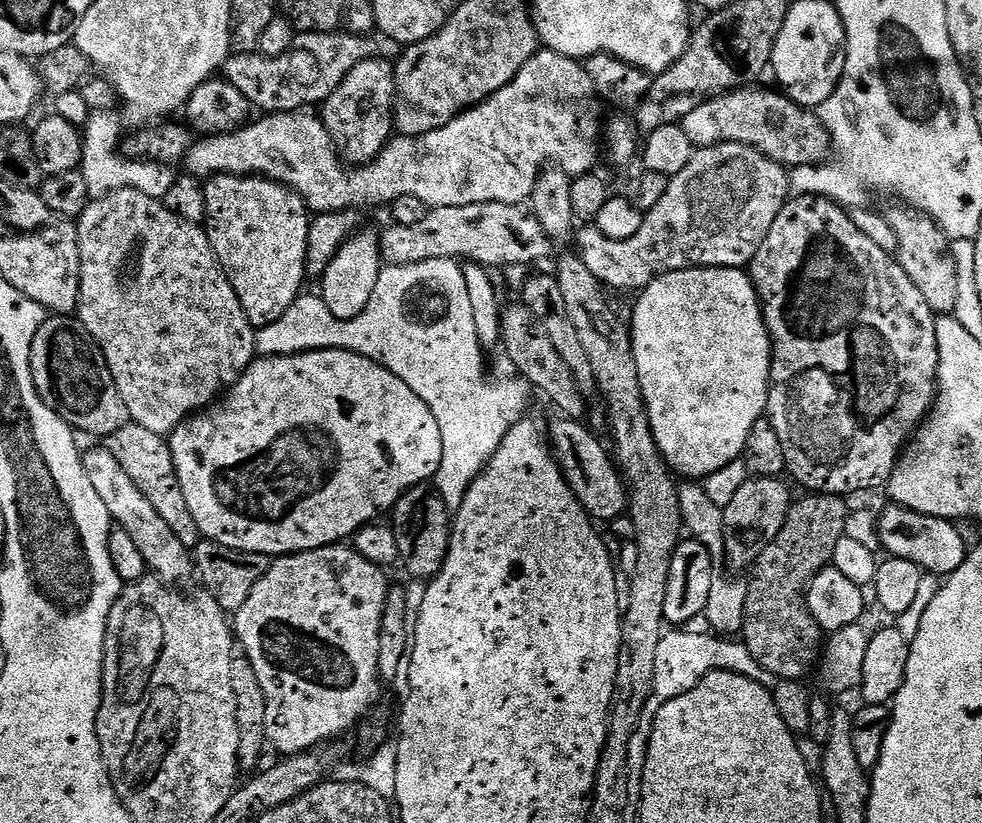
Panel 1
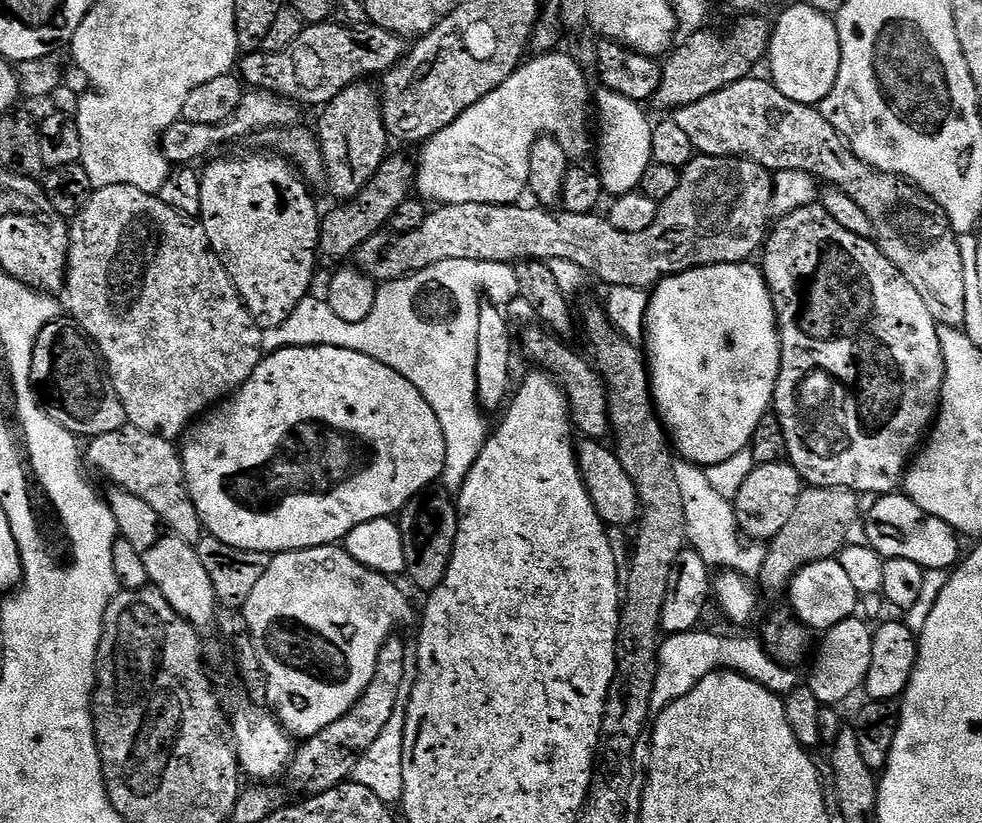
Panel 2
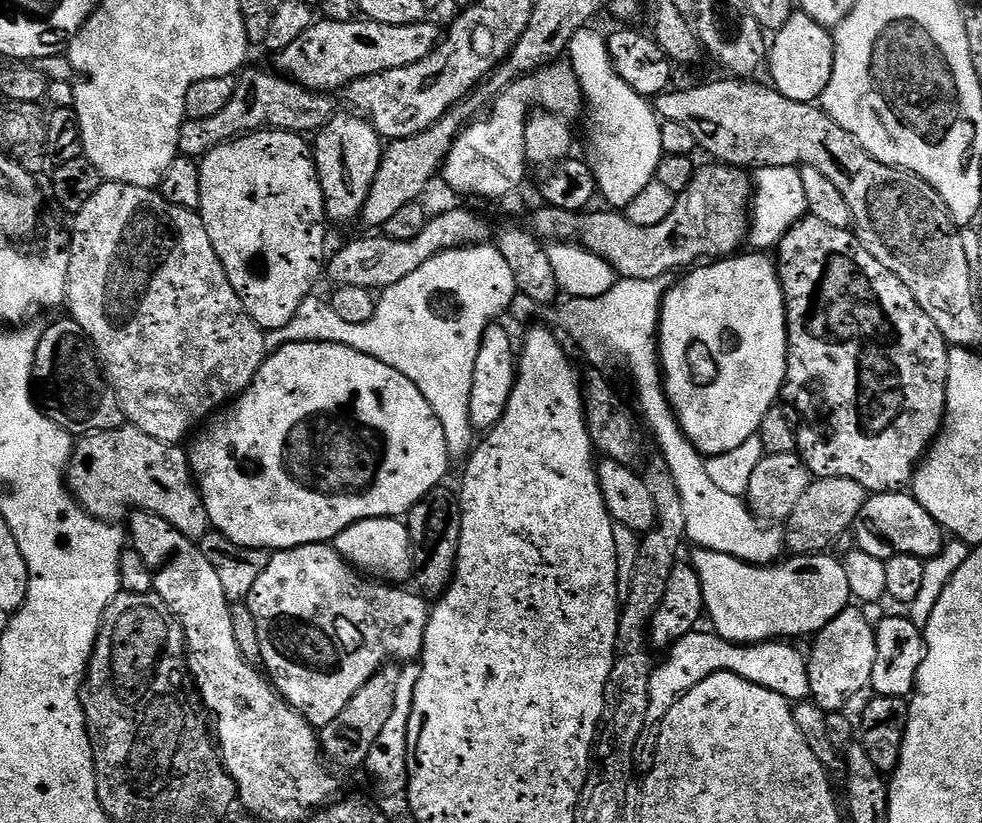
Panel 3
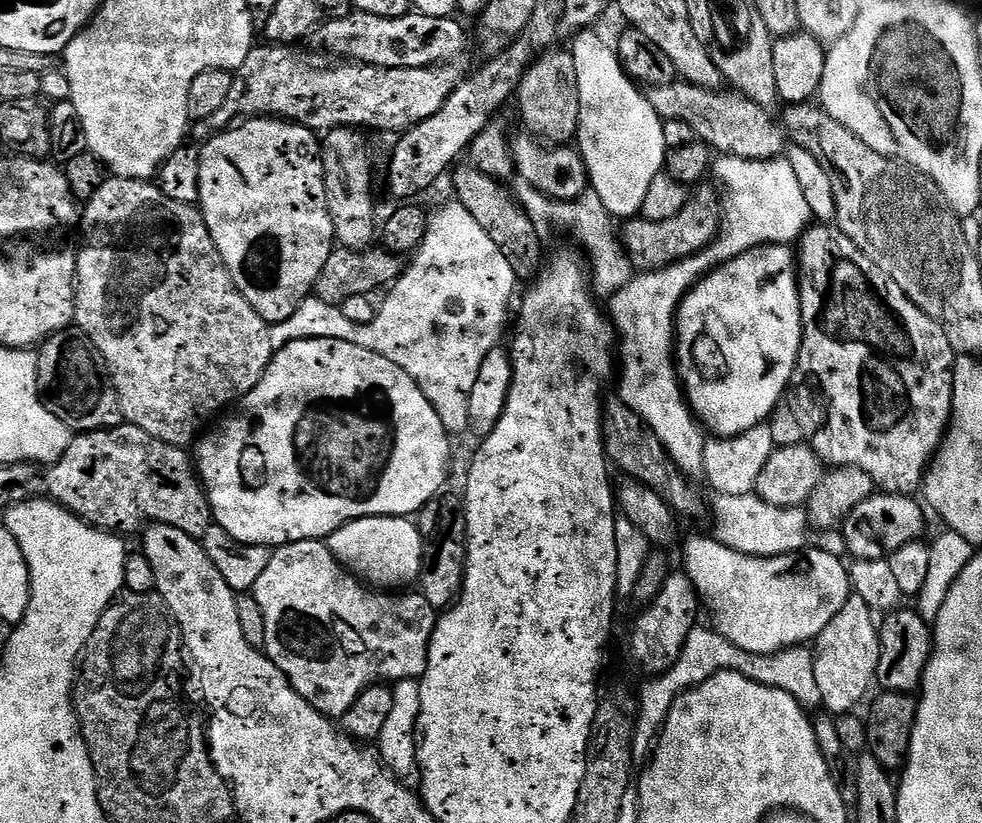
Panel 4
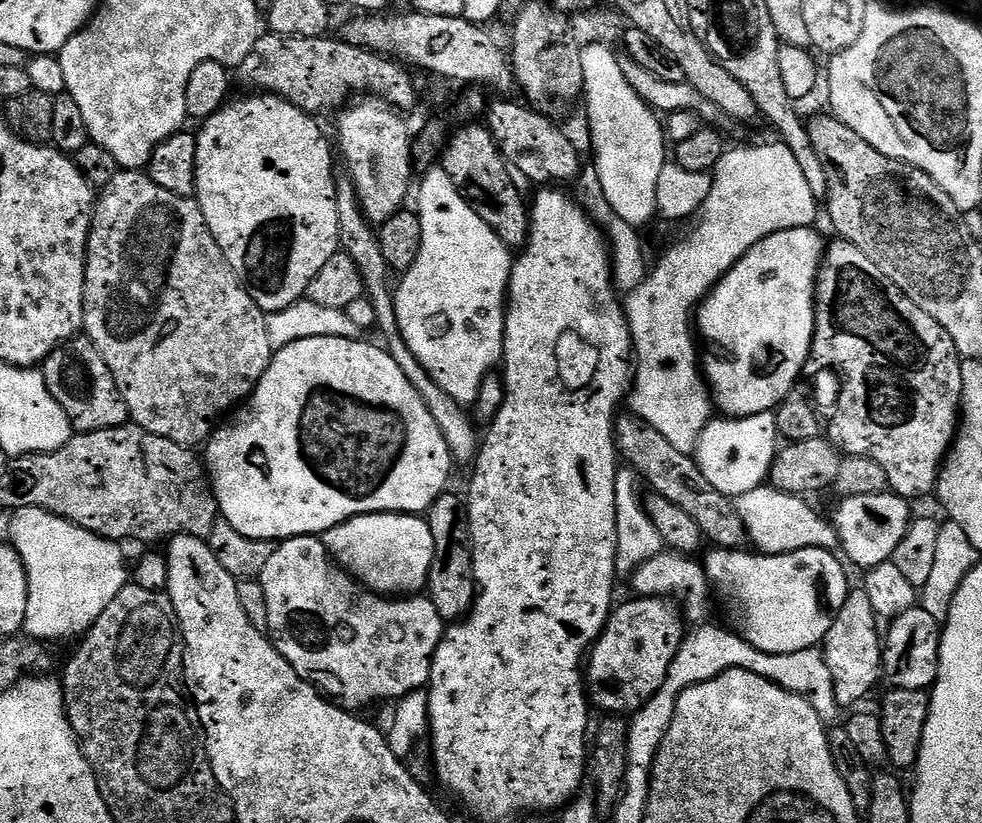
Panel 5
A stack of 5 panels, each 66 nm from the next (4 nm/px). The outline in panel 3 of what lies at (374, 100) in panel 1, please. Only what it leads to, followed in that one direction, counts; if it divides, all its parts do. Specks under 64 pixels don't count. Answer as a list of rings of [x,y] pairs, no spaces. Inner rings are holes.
[[[347,111],[333,113],[331,119],[314,136],[316,173],[322,186],[324,209],[333,225],[361,219],[385,149],[382,137],[376,133],[376,127],[359,113]]]

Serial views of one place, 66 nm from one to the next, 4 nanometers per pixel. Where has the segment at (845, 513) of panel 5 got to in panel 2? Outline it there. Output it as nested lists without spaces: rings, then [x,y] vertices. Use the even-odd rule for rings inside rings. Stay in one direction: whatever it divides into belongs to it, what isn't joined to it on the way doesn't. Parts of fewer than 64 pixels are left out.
[[[884,494],[880,500],[863,517],[864,536],[867,547],[872,548],[885,560],[906,558],[906,562],[918,562],[925,570],[952,570],[961,559],[961,537],[942,518],[934,518],[934,514],[926,514],[922,506],[918,506],[903,494]]]

